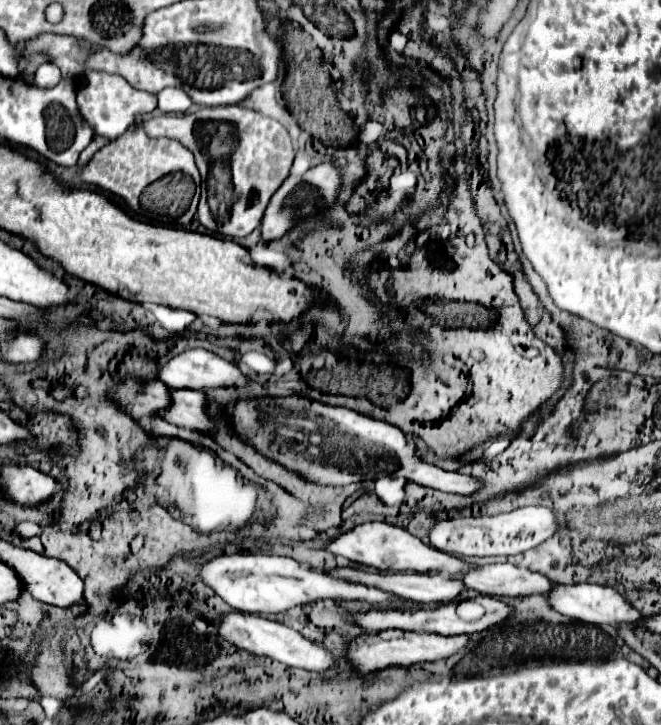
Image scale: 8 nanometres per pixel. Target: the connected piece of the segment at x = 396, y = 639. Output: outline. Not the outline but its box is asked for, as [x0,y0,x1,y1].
[347,630,467,676]

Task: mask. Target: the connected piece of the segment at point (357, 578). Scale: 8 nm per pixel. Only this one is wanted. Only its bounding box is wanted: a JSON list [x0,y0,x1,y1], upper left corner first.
[323,566,465,604]

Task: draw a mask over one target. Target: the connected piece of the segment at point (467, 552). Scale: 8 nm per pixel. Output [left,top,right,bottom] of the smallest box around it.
[429,506,559,556]

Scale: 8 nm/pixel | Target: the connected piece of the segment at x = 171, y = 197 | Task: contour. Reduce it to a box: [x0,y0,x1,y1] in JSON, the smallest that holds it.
[81,128,201,226]

